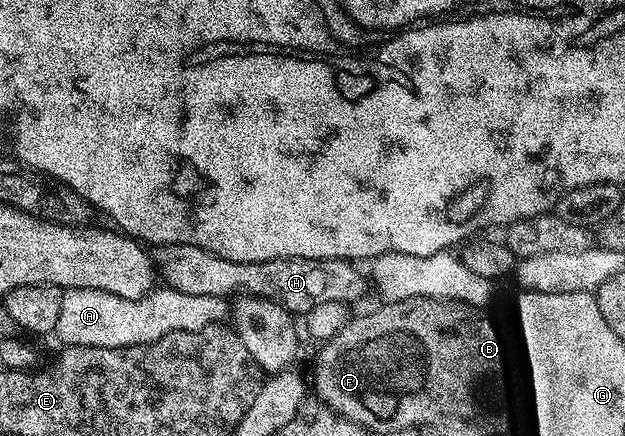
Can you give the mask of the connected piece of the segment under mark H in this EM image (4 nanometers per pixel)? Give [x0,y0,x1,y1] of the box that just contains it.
[150,245,364,315]

